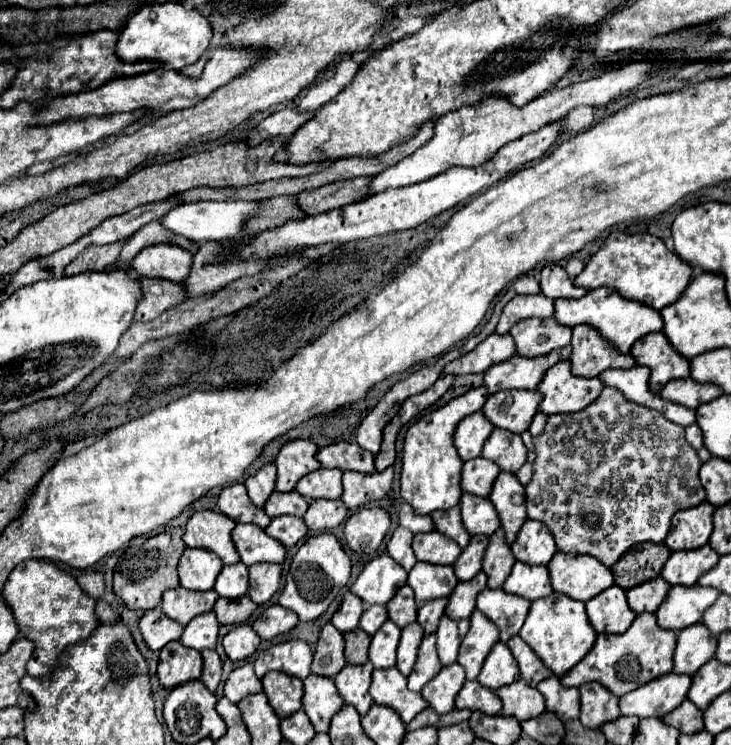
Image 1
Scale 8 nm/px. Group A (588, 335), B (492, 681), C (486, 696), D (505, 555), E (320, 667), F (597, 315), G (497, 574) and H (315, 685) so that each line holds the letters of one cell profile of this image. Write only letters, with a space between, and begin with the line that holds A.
A
B
C
D G
E
F
H

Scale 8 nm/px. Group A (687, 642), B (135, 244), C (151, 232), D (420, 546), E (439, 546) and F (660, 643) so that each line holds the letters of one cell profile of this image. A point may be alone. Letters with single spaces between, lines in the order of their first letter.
A
B C
D E
F

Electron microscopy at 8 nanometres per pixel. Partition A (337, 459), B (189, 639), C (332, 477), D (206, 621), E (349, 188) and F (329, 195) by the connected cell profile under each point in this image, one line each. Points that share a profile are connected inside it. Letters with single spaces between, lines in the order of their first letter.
A
B D
C
E F

